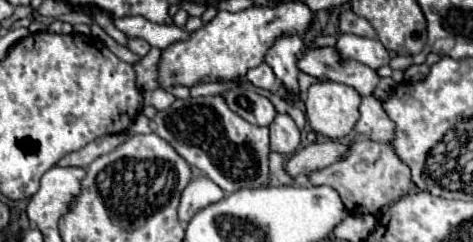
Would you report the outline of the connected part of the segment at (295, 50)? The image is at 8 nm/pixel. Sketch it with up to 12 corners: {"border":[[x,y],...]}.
{"border":[[297,35],[281,37],[265,63],[285,85],[289,99],[301,99],[297,61],[307,47]]}

